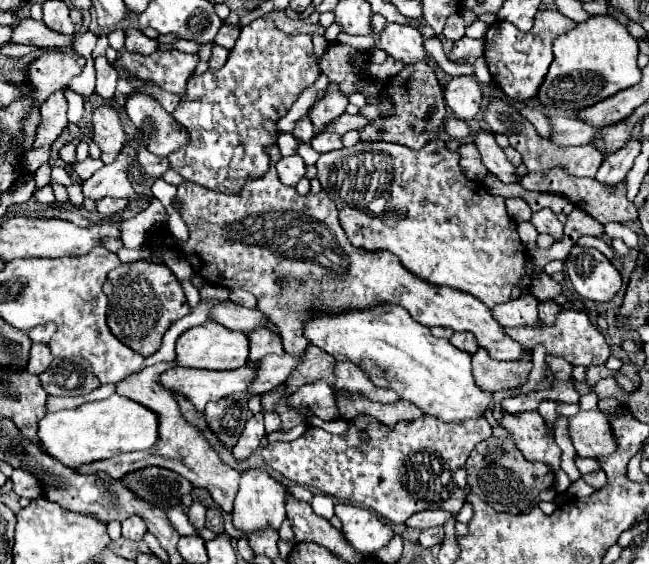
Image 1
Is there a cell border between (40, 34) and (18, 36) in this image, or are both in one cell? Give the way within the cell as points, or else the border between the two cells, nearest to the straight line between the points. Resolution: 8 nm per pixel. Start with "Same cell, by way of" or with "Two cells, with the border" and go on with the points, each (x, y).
Same cell, by way of (29, 34)

